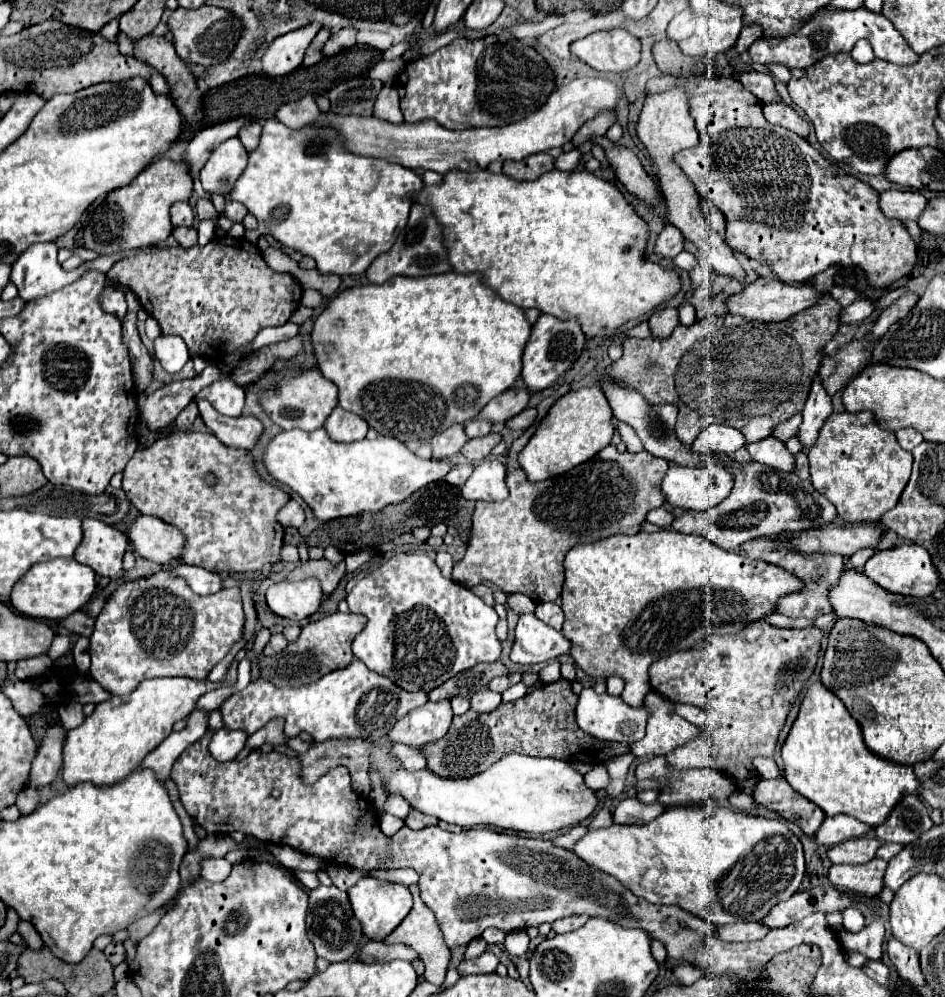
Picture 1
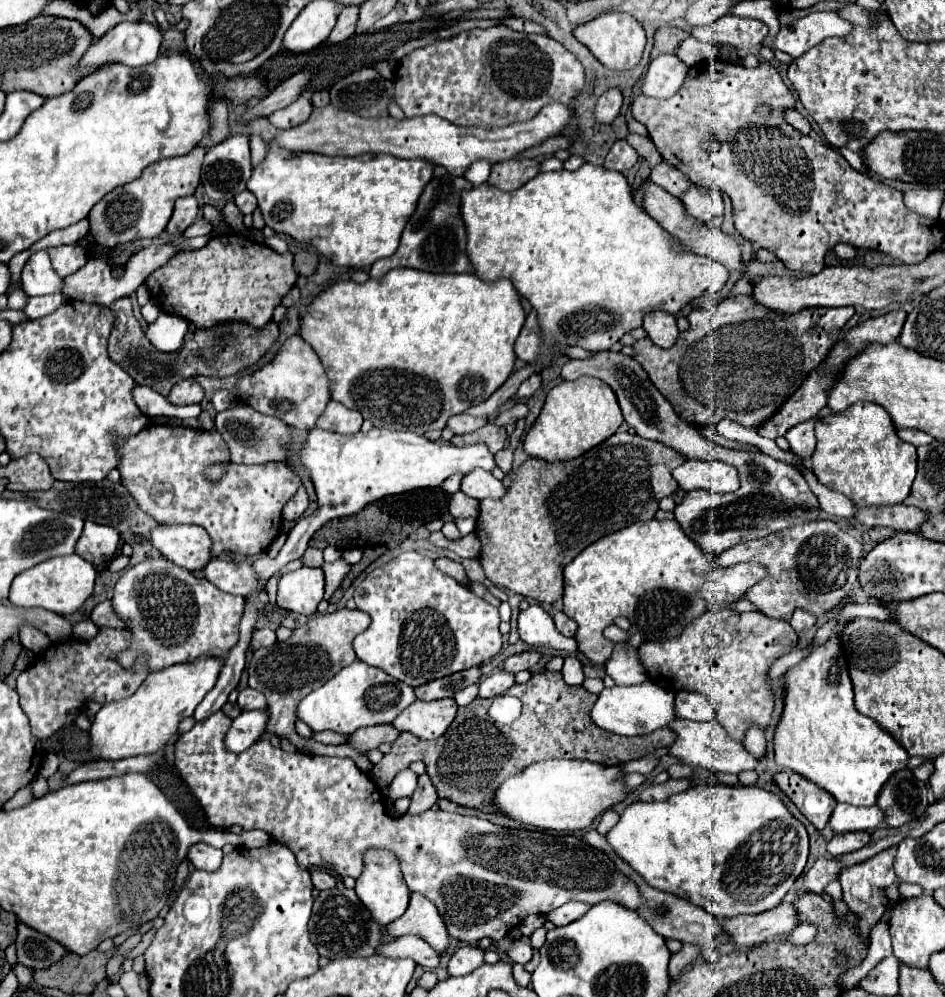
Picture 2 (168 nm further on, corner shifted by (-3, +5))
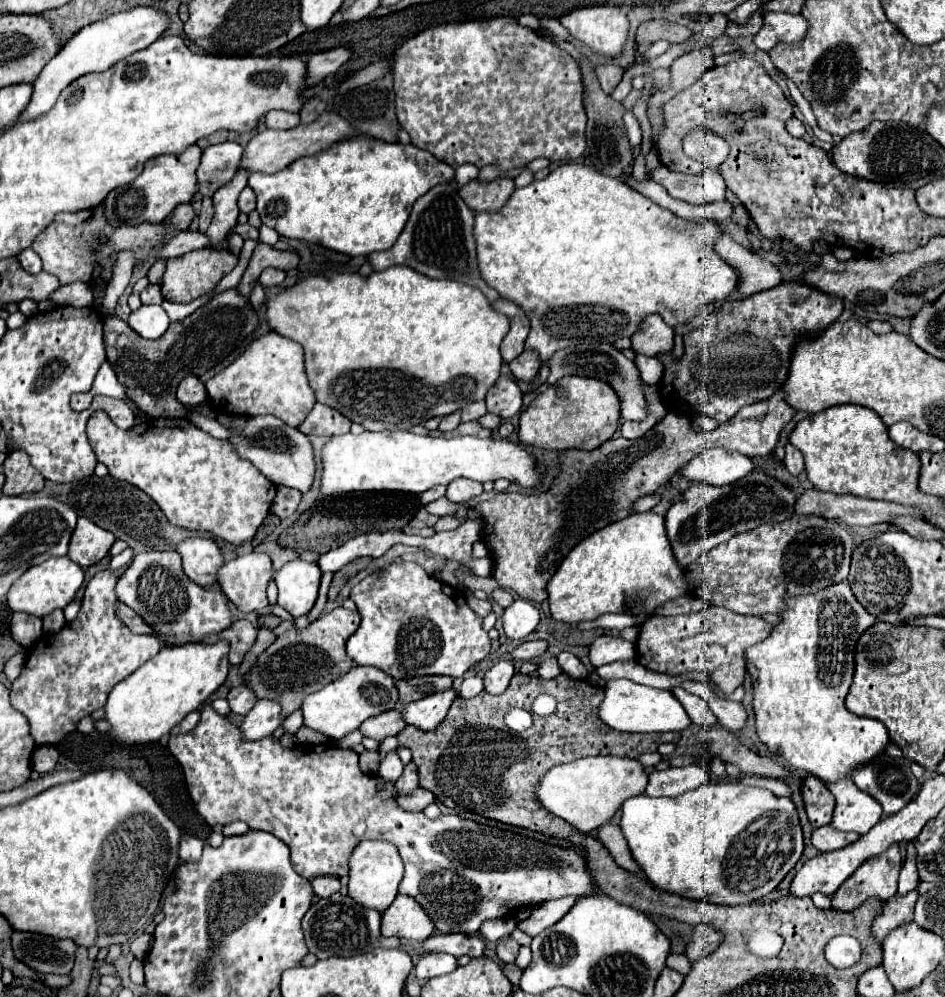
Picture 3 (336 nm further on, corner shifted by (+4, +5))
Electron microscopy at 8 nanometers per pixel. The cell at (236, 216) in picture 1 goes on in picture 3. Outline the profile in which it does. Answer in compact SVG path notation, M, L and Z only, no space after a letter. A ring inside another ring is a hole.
M245 186L245 190L239 196L239 210L245 214L255 210L255 192L249 186Z

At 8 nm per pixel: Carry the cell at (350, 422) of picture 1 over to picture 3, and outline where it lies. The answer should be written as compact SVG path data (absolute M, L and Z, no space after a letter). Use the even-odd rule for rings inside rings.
M315 404L309 416L299 426L303 434L315 434L315 436L347 434L349 428L351 428L351 422L345 416L341 416L337 410L323 404Z

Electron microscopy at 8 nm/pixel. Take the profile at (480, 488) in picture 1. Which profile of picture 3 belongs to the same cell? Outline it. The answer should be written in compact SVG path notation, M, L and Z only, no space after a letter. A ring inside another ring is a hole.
M457 478L447 486L445 498L455 504L463 504L463 502L475 500L481 494L483 494L483 486L479 482L473 482L469 478Z

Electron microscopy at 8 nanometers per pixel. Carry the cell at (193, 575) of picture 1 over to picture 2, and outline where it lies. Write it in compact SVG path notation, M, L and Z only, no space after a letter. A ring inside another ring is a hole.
M212 558L202 572L208 582L230 594L246 596L248 592L252 592L252 588L256 588L256 574L252 572L250 562L236 564L236 562Z

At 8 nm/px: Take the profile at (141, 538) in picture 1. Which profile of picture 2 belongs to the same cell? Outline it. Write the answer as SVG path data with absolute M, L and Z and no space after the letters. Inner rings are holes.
M158 524L150 532L152 546L186 570L202 570L210 560L210 538L194 524Z

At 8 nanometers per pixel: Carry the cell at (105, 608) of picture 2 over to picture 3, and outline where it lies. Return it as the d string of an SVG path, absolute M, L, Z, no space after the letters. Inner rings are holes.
M119 604L119 606L117 606L117 614L119 614L119 618L121 618L133 632L145 634L145 624L147 624L147 622L143 622L143 618L139 618L137 612L133 612L129 606Z

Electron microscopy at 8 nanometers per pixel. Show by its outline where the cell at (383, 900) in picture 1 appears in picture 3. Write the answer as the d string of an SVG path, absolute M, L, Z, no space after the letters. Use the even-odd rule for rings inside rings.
M383 840L361 842L355 846L349 858L349 896L365 908L385 912L393 902L393 898L397 896L401 876L403 876L403 862L389 842Z

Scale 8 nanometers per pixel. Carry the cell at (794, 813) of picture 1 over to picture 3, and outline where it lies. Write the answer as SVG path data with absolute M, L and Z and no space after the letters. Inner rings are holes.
M809 776L803 782L801 790L803 790L803 800L805 800L805 808L807 808L807 816L811 824L815 828L829 824L833 818L833 808L835 808L835 800L829 788L819 778Z

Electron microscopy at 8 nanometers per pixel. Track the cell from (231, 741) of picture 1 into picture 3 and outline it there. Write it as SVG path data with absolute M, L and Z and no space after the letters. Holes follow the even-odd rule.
M257 700L253 710L245 716L241 724L241 732L245 740L259 740L271 736L281 724L281 704L277 700Z

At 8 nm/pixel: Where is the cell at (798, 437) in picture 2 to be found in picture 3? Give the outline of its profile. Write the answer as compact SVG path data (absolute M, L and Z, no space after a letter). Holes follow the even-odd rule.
M791 444L785 446L785 468L791 472L791 476L799 476L803 472L803 454L799 450L795 450Z

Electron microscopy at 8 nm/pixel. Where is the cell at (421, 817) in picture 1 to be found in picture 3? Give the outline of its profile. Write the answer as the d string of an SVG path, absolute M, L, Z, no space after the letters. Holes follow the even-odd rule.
M409 762L403 770L403 774L399 776L399 780L395 782L399 794L409 794L413 792L417 786L419 786L419 780L417 780L417 766L413 762Z

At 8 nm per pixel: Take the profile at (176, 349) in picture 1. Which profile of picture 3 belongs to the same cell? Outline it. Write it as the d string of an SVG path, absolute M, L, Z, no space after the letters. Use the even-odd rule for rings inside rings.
M143 304L139 310L131 312L127 324L139 336L149 338L149 340L157 340L169 328L169 318L167 318L167 312L161 306L153 306L153 304L145 306Z

